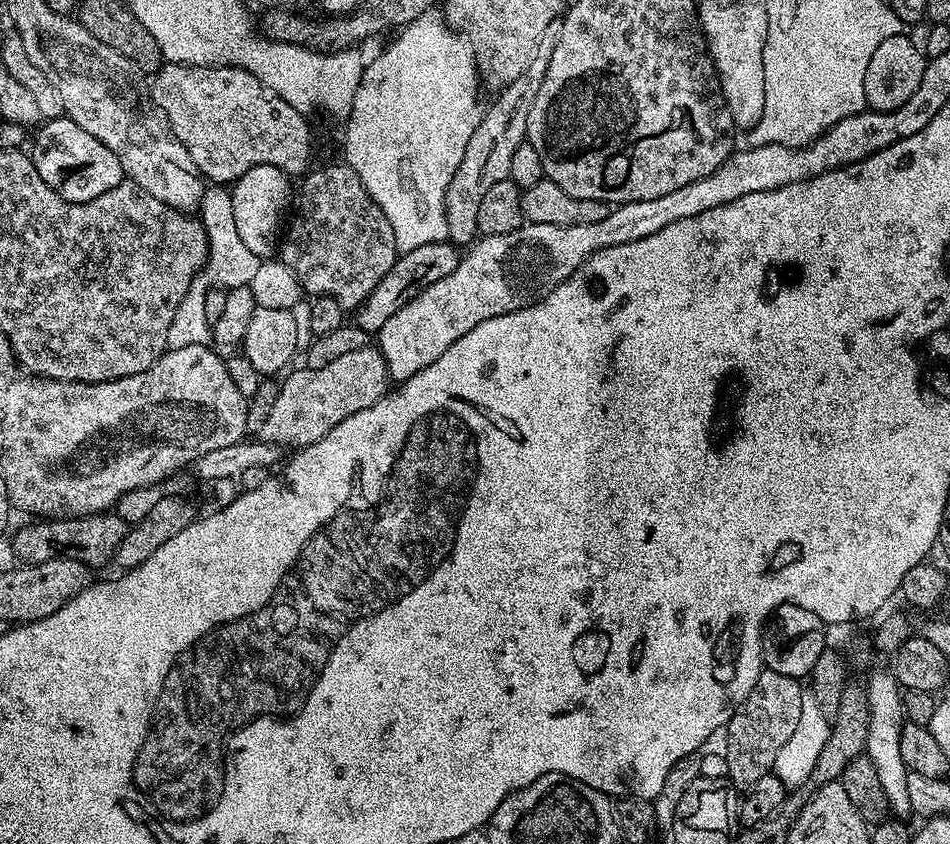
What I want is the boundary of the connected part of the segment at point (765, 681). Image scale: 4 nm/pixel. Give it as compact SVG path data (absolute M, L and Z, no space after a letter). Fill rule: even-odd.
M761 671L758 682L750 690L743 706L728 721L728 776L734 783L741 784L741 789L747 790L754 782L758 782L758 778L769 775L774 766L774 758L778 758L778 750L782 750L782 746L790 742L790 734L794 734L794 729L802 718L802 698L806 695L805 689L800 689L800 684L801 681L794 676Z

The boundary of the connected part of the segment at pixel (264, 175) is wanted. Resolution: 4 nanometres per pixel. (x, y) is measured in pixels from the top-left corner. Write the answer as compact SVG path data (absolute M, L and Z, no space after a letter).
M263 164L246 170L246 174L242 174L231 185L230 193L234 223L243 245L250 250L250 253L261 258L275 257L282 240L282 229L285 227L286 217L294 200L293 181L282 170Z

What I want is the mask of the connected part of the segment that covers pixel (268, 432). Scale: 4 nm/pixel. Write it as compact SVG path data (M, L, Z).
M376 346L353 350L343 358L326 362L321 368L301 366L297 372L291 372L283 377L285 380L279 385L270 418L263 423L258 435L267 444L296 444L292 446L305 448L330 434L330 430L334 430L338 422L350 418L350 414L374 406L374 402L381 400L390 388L388 364Z

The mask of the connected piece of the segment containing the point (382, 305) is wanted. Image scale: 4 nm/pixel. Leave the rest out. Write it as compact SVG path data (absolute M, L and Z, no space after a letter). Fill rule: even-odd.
M451 242L418 246L418 250L397 255L394 266L390 266L382 282L378 282L378 286L374 286L364 303L355 309L354 323L366 333L379 333L380 328L386 326L386 322L390 322L390 318L394 318L394 314L398 314L402 306L406 306L406 302L410 302L426 286L438 282L438 278L444 278L446 274L453 272L461 255L461 249Z

